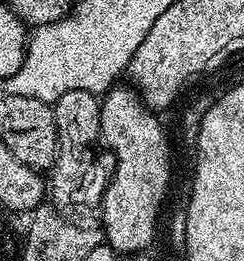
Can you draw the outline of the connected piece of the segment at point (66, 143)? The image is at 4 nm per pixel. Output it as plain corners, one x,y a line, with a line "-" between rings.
67,90
67,94
63,94
58,98
58,100
53,101
52,103
53,112
54,112
54,122
55,130
57,131
57,154
53,160
52,167
48,169
47,172
47,196
51,201
54,208
61,213
68,220
76,220
78,222
89,222
89,220
98,215
101,199
105,197
105,188
109,184
109,178
111,175
110,169
108,167
104,168
101,165
101,156
97,153
97,148
99,149
99,137
101,134
101,100
99,99
98,93
88,92
87,90

